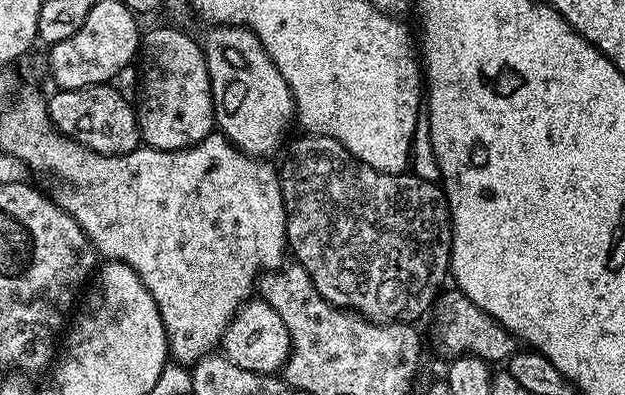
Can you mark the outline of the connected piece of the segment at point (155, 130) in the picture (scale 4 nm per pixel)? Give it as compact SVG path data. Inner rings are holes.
M158 26L141 35L140 54L143 59L146 57L146 67L142 70L142 103L136 106L141 141L152 150L187 150L207 138L215 129L214 97L199 39L189 38L184 31L170 26Z

